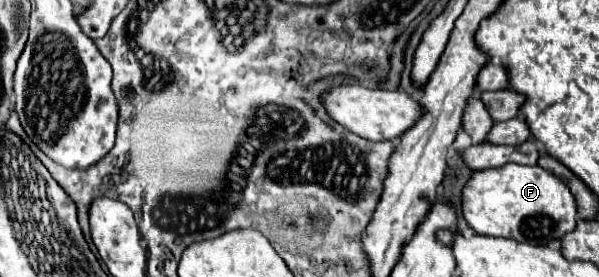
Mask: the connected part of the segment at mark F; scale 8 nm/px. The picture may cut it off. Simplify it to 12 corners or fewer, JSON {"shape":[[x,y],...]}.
{"shape":[[539,165],[475,171],[479,235],[551,245],[575,229],[569,187]]}

